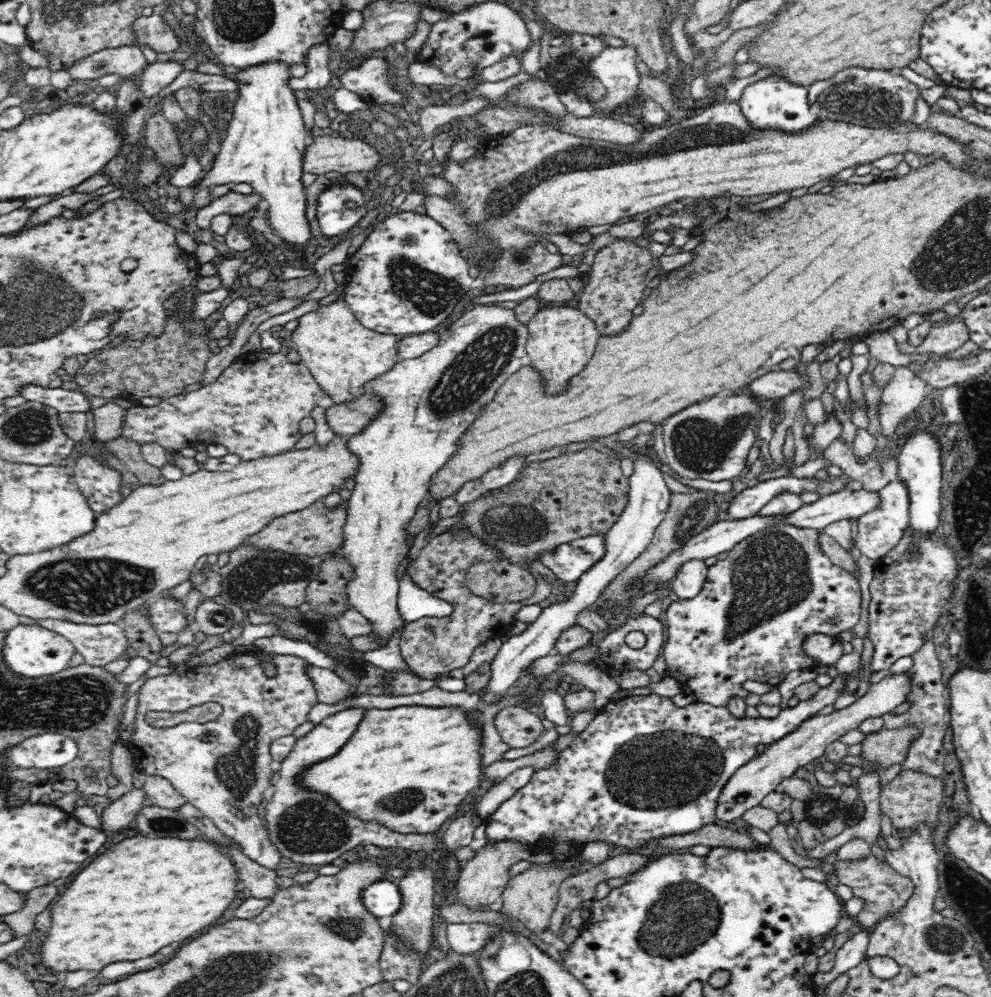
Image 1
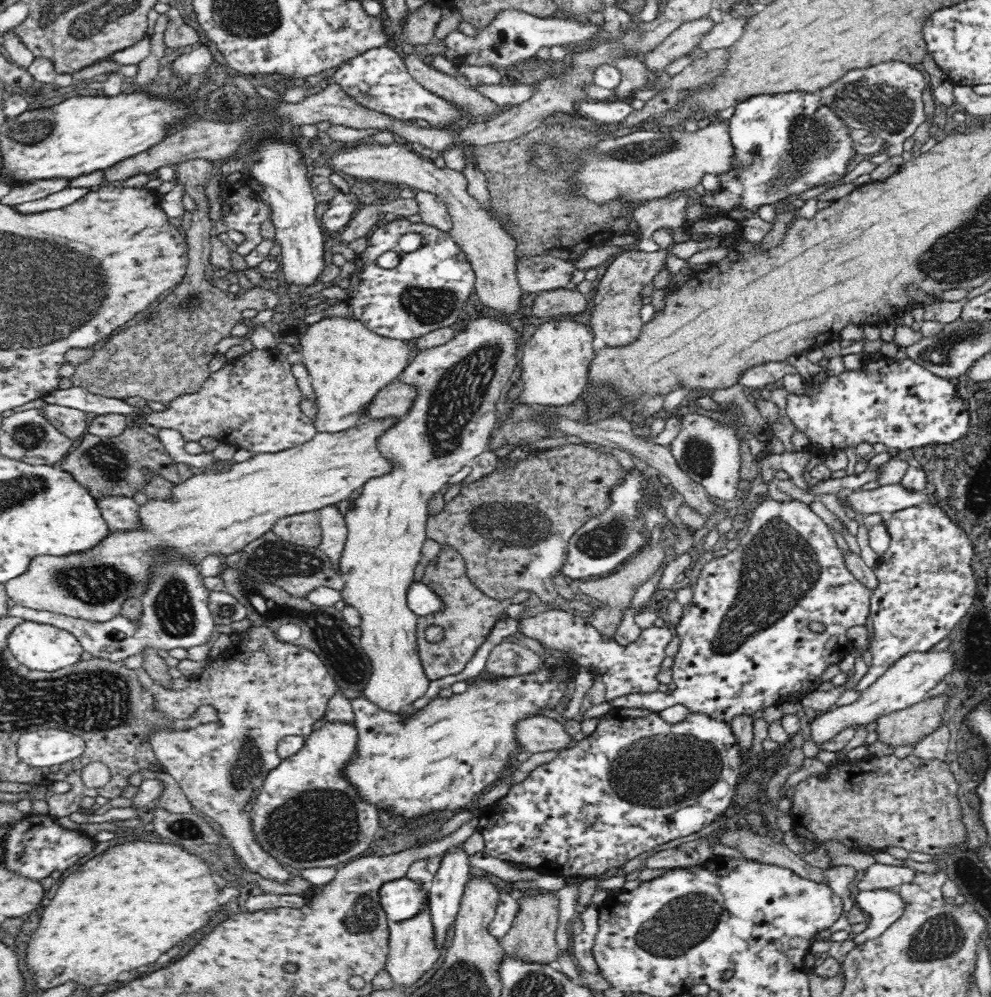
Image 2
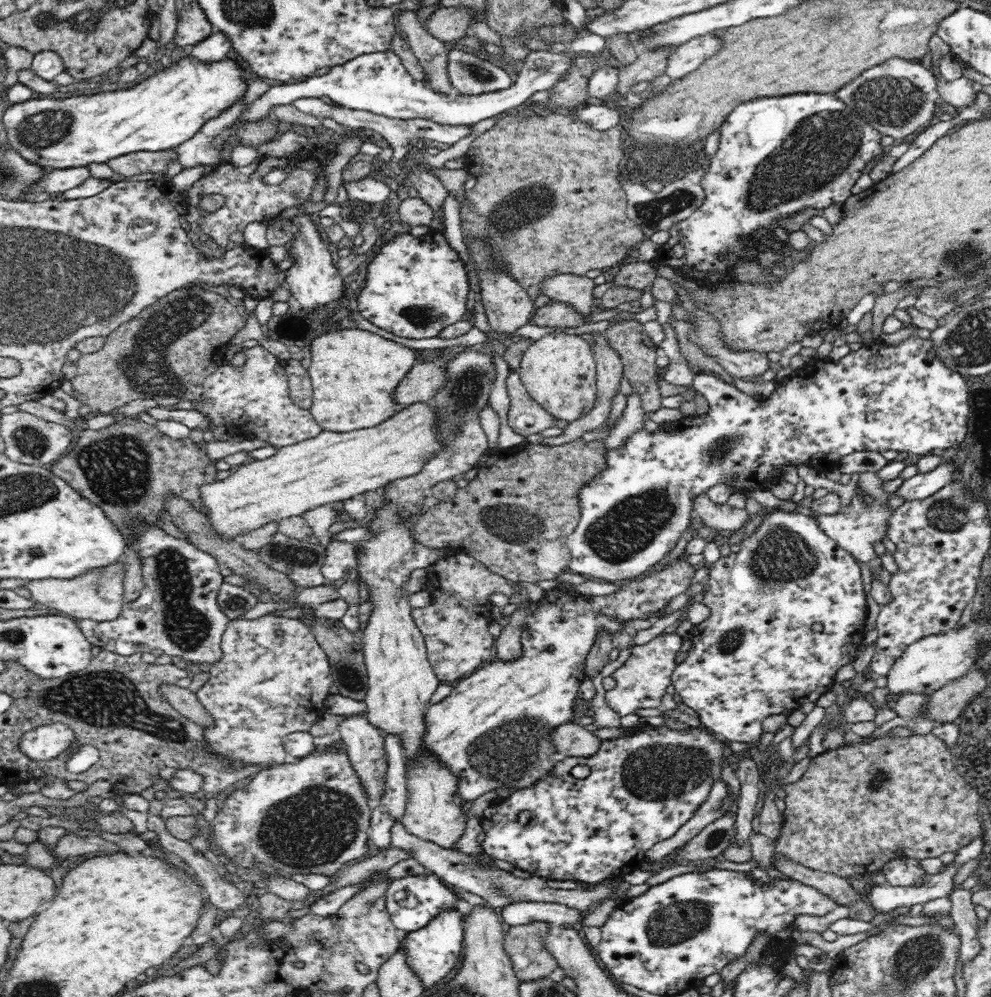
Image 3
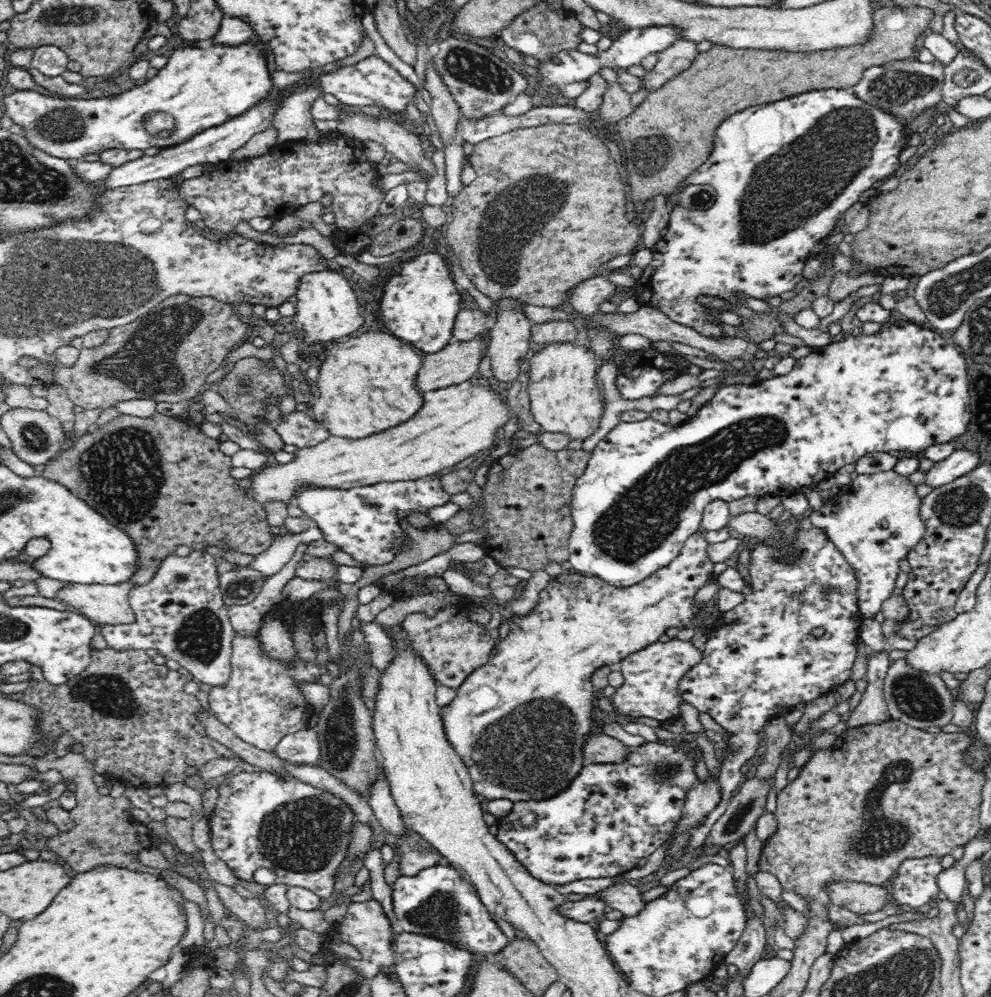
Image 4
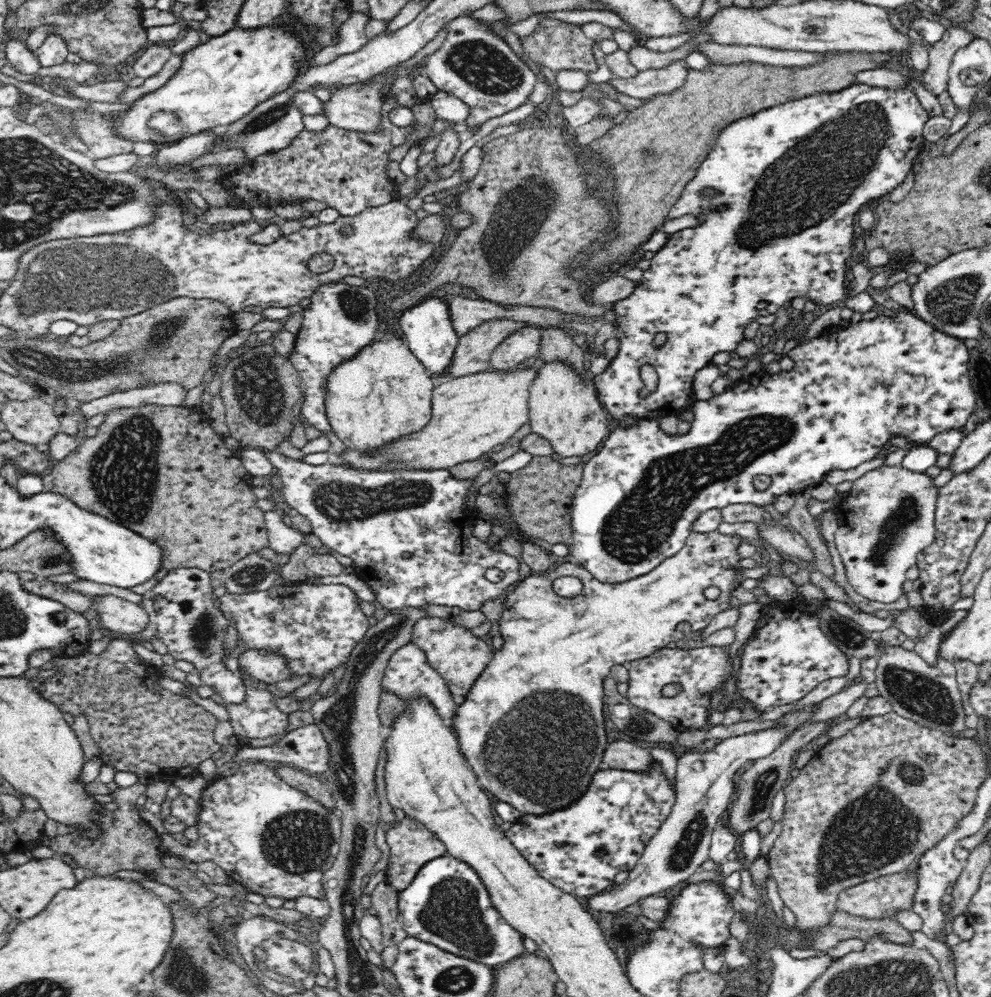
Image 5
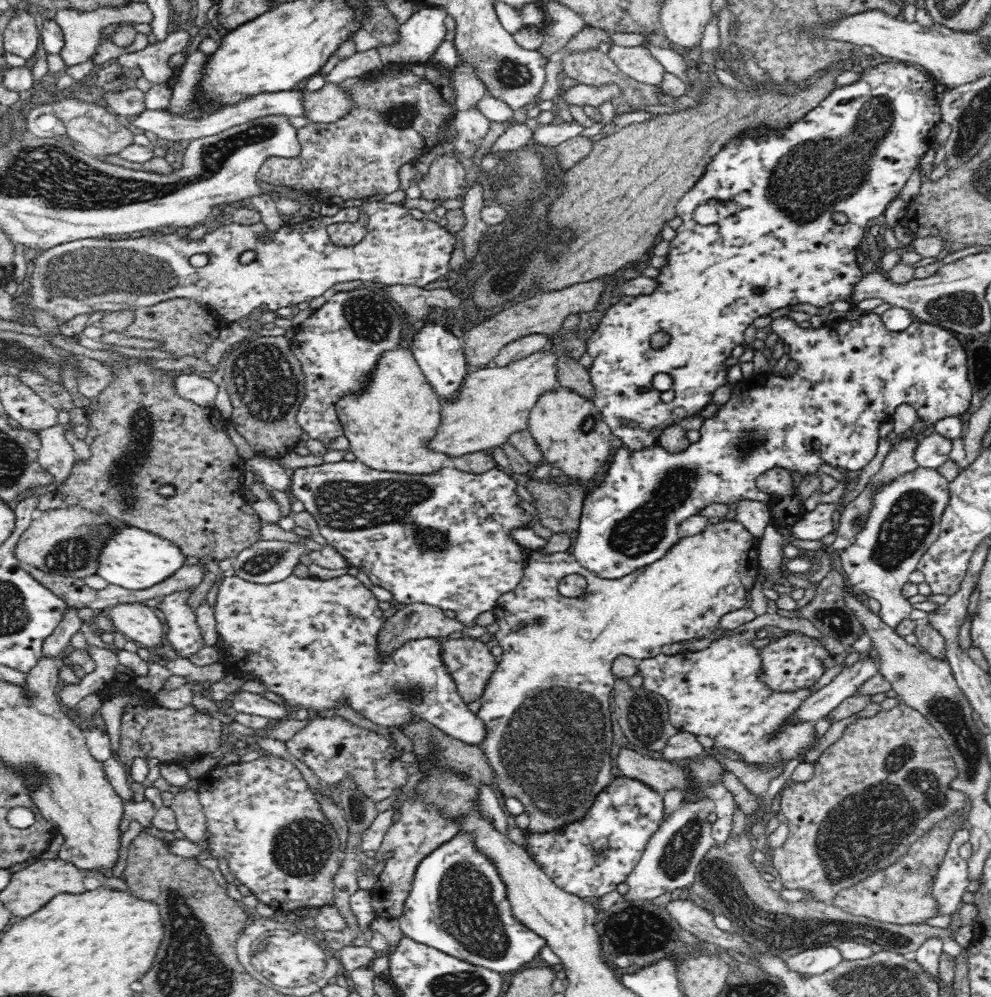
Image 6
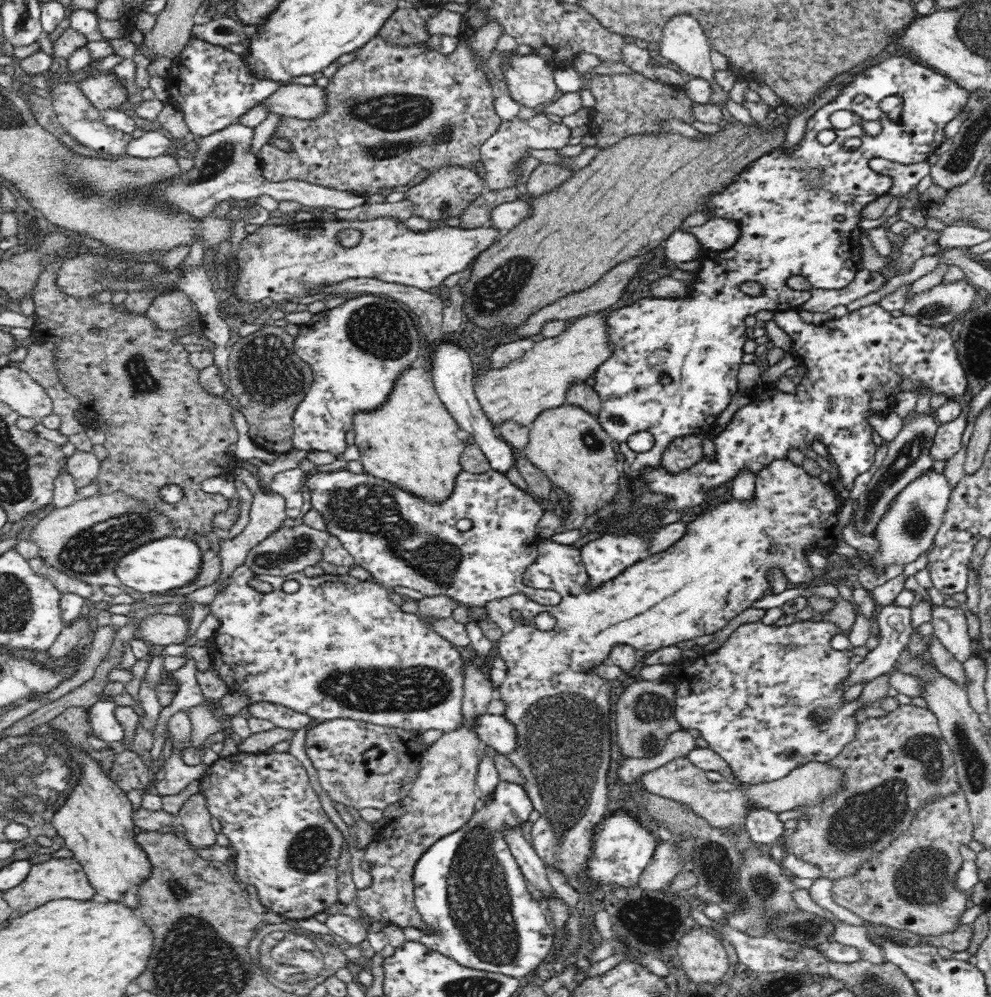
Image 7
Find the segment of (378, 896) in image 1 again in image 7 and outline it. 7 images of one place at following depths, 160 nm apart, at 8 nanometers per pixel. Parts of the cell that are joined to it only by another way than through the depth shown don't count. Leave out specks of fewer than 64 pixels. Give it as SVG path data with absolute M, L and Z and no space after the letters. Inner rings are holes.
M500 781L495 787L492 800L486 806L479 806L464 827L438 839L418 859L413 870L414 904L423 926L406 926L402 930L407 941L424 944L462 966L517 979L532 973L550 954L555 932L548 925L539 902L532 899L530 886L502 837L502 830L508 826L519 827L528 820L528 814L533 811L532 802L519 783Z

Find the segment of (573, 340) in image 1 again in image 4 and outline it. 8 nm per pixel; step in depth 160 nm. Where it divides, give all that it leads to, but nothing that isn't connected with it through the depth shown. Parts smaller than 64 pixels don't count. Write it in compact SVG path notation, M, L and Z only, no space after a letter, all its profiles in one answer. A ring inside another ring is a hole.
M569 341L548 342L529 359L529 366L527 391L531 413L540 430L568 433L570 436L573 436L573 440L588 438L596 430L596 426L600 424L602 410L604 410L602 396L596 381L598 368L596 354L590 348L575 345Z

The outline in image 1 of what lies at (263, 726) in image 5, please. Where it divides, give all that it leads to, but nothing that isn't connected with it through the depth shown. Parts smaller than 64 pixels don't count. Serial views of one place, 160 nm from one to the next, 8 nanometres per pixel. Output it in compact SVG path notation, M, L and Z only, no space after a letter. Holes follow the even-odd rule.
M234 653L214 665L194 666L182 674L172 672L146 680L137 691L138 708L130 741L121 740L121 743L132 752L136 771L168 779L199 813L207 816L225 836L236 840L248 858L266 868L277 869L281 858L280 851L272 844L265 822L258 815L258 807L271 790L272 757L269 748L274 740L291 736L298 726L308 721L308 711L319 701L313 683L306 673L306 660L286 654L277 654L273 658L275 668L270 675L264 671L254 655ZM210 702L220 704L222 714L206 724L200 724L198 728L194 726L194 730L152 728L144 719L148 712L180 712Z

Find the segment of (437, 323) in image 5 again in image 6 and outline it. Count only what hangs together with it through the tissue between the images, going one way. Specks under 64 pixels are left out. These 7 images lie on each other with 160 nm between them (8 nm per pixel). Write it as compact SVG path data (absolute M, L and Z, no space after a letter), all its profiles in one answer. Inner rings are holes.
M423 318L422 326L412 338L410 348L421 371L425 374L431 387L441 400L448 400L458 394L458 388L468 373L462 341L450 330L437 324L434 320Z

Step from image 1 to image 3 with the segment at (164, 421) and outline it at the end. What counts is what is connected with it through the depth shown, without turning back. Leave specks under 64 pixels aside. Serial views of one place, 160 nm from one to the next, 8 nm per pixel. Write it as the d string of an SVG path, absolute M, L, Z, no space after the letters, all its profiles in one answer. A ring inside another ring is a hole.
M260 344L245 350L245 354L246 362L242 366L222 364L203 380L204 391L192 400L192 410L207 417L208 424L192 429L204 432L217 426L225 426L230 435L241 436L242 440L260 440L275 449L320 434L322 427L315 422L313 414L296 406L289 395L285 362L280 361Z

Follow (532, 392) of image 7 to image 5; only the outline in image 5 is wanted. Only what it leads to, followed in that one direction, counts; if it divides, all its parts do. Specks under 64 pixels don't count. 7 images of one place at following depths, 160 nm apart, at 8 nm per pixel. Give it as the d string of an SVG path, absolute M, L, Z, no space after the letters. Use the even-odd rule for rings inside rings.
M538 364L525 370L479 372L435 383L432 392L432 416L426 426L416 432L410 432L389 443L369 451L358 451L348 446L337 454L342 461L338 466L358 471L402 471L402 470L449 470L464 462L481 459L483 454L490 452L494 446L504 444L515 432L529 420L530 384L536 376Z

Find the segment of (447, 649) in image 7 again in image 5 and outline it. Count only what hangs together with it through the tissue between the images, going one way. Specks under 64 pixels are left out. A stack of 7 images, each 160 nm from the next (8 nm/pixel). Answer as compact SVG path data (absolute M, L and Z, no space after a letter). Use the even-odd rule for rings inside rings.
M324 580L322 584L316 585L314 583L296 583L294 585L278 585L277 587L270 587L268 590L262 592L251 592L241 595L234 595L230 593L226 593L224 596L217 598L218 604L220 605L220 609L228 614L229 619L234 620L234 624L236 624L236 630L238 630L239 638L243 640L247 644L247 648L267 648L267 650L273 650L273 652L279 652L283 654L288 660L288 665L290 665L290 669L292 669L292 673L294 673L294 677L304 676L305 674L310 674L310 676L324 677L330 670L334 670L340 664L347 663L350 659L350 652L352 652L352 648L354 648L354 644L358 642L364 636L365 632L368 628L368 617L362 613L360 610L360 606L358 605L359 598L356 597L356 594L350 590L350 588L346 587L346 585L340 583L337 580ZM412 642L404 644L404 646L400 646L392 652L382 677L382 687L388 693L392 693L400 699L410 699L423 695L438 709L438 714L442 718L447 718L450 722L452 714L457 710L457 705L452 700L453 695L447 688L446 682L434 671L434 668L431 668L422 649L416 647Z

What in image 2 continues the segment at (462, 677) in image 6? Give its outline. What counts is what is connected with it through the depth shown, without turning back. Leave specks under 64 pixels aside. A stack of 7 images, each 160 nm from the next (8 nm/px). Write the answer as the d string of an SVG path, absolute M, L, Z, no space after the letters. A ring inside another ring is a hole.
M440 544L438 554L428 563L420 582L431 587L442 600L442 610L419 616L416 624L418 658L423 666L424 674L430 681L463 672L481 644L486 642L494 625L500 619L507 617L508 606L526 602L530 597L530 593L524 589L518 591L512 598L504 600L486 596L469 581L463 556L447 544ZM426 626L442 626L445 632L444 638L439 642L428 641L424 636Z

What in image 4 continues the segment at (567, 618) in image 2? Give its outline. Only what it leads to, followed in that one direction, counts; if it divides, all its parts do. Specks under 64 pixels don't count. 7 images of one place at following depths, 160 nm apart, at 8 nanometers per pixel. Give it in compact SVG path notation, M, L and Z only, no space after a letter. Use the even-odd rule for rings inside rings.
M670 639L666 642L656 641L646 648L632 652L624 658L621 674L624 678L623 686L608 698L613 707L612 712L626 716L646 716L659 721L681 718L680 702L683 699L678 691L679 681L692 666L702 659L702 653L690 643L680 639Z

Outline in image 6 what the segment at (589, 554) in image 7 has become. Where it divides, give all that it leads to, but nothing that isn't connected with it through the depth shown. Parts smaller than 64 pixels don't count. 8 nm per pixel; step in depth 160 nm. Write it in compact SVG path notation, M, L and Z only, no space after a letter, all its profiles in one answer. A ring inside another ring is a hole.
M871 311L862 316L860 320L844 320L843 322L832 320L821 328L800 328L799 324L785 317L776 318L771 323L771 326L774 333L778 334L779 338L782 338L784 344L790 346L789 358L798 362L799 367L797 371L786 378L769 375L763 385L755 383L753 379L745 380L742 387L732 390L731 396L726 403L718 405L714 415L704 418L702 425L698 429L699 439L696 442L689 443L680 452L666 450L659 441L654 442L652 446L638 448L638 450L630 450L625 444L614 450L608 466L603 470L602 480L595 483L588 490L585 490L585 496L582 500L582 516L579 518L579 528L577 530L578 534L574 544L568 549L568 553L574 555L576 561L586 568L587 571L600 578L614 580L632 574L645 566L650 566L653 562L660 560L668 552L669 548L676 546L678 541L681 540L679 535L680 523L683 523L691 516L700 514L700 511L704 510L709 504L726 504L729 506L737 504L741 500L752 500L768 505L771 500L770 494L762 493L755 489L755 483L758 476L770 469L786 469L786 471L790 471L790 476L792 474L799 474L801 477L807 477L808 475L820 476L821 473L818 469L822 465L845 471L860 471L860 469L864 469L876 456L880 425L893 420L894 411L899 404L911 404L916 411L916 420L924 422L924 428L935 426L938 421L946 417L960 418L970 406L974 389L972 384L970 384L968 371L966 370L966 350L964 350L964 346L960 342L961 337L946 330L946 328L915 320L907 330L891 332L885 328L881 316L877 316Z

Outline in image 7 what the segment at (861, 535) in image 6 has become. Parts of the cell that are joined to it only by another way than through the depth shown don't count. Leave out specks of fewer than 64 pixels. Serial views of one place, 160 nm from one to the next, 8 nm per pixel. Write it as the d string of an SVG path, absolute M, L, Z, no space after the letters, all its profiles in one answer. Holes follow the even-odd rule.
M932 467L911 480L906 488L900 490L892 498L886 506L886 512L877 522L877 527L872 534L878 543L876 552L861 552L860 556L852 556L850 564L853 571L860 570L860 568L868 569L877 577L890 565L902 565L903 568L918 560L922 553L928 552L930 546L934 544L936 533L943 521L951 490L952 486L948 479ZM892 602L885 607L880 607L876 610L876 623L880 629L880 639L878 645L872 649L862 662L851 670L849 676L841 683L841 690L849 690L852 686L858 683L868 683L876 680L882 674L888 674L894 670L895 663L899 660L902 648L909 644L910 636L913 634L911 622L911 607L898 606Z

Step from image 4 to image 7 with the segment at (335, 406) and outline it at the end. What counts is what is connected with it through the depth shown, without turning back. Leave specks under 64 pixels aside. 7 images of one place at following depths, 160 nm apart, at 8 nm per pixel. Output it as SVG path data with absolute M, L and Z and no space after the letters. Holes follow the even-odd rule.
M412 367L402 370L382 404L374 410L354 412L352 429L355 445L359 450L359 460L364 465L364 472L393 482L408 492L421 496L430 502L440 502L454 490L454 478L462 471L460 456L466 444L456 436L459 424L452 418L444 403L439 399L432 377L424 367Z

